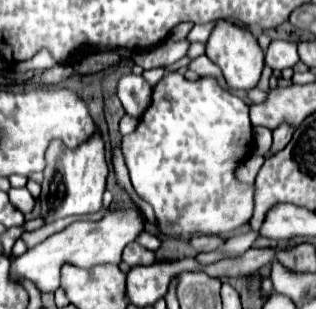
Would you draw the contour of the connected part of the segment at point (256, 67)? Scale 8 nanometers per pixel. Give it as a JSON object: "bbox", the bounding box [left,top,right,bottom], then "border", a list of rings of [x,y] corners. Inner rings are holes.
{"bbox":[206,20,264,90],"border":[[[220,20],[216,24],[216,28],[212,30],[208,42],[206,42],[206,56],[216,64],[220,66],[222,74],[224,74],[224,80],[228,84],[230,90],[254,90],[260,82],[260,74],[262,74],[262,68],[264,68],[264,52],[260,50],[256,38],[252,32],[244,30],[244,28],[238,28],[226,20]]]}

